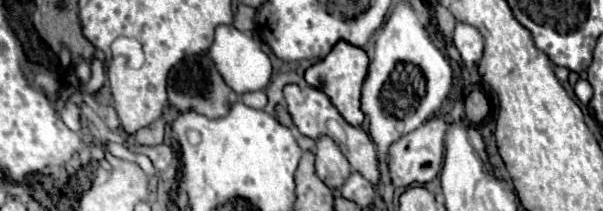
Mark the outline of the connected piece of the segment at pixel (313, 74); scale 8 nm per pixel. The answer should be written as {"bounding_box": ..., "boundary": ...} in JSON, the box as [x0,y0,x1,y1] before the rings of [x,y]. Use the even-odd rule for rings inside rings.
{"bounding_box":[304,42,368,126],"boundary":[[[338,42],[324,60],[316,62],[314,66],[310,66],[306,70],[304,80],[314,88],[322,88],[324,94],[330,98],[330,102],[336,106],[336,110],[340,112],[340,116],[348,124],[360,126],[366,118],[366,114],[360,108],[360,92],[362,92],[362,84],[366,80],[366,74],[368,74],[368,56],[366,56],[366,52],[362,48],[356,48],[356,46],[348,44],[348,42]],[[320,76],[326,78],[324,86],[318,84]]]}

